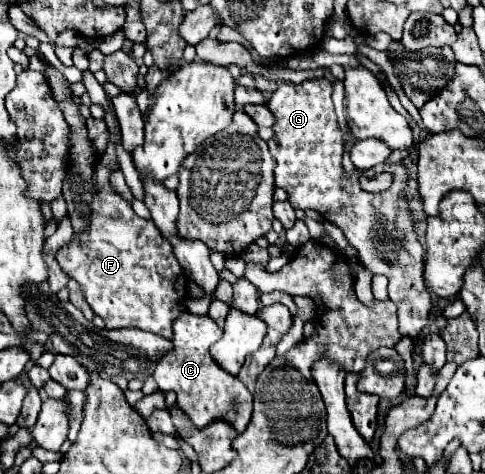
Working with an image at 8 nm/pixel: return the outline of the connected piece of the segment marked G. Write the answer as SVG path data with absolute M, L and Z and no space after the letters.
M314 78L306 80L298 86L278 82L278 88L274 94L266 100L268 110L276 118L274 128L274 138L268 140L270 154L276 158L276 186L284 188L290 196L290 204L294 208L312 208L324 216L324 220L336 224L342 228L350 244L358 250L358 260L364 268L368 268L372 274L384 274L390 280L390 300L398 306L398 330L402 336L412 338L412 350L416 350L420 334L426 324L432 322L432 300L424 284L424 248L418 242L414 234L414 218L408 210L408 202L404 198L404 188L406 188L406 166L404 164L380 164L376 168L366 170L368 178L374 178L376 174L390 172L394 176L394 182L388 190L384 192L364 192L358 182L358 172L348 174L342 168L342 136L340 136L340 126L336 122L336 112L332 106L332 84L326 78Z

